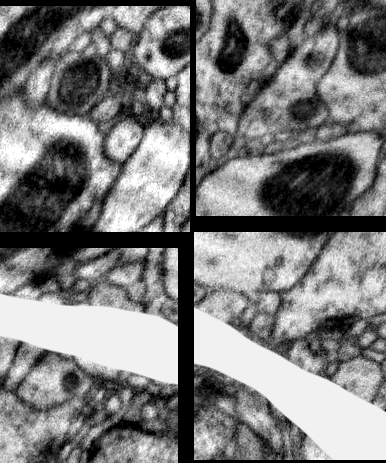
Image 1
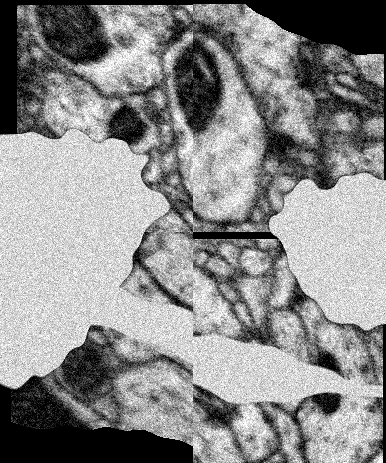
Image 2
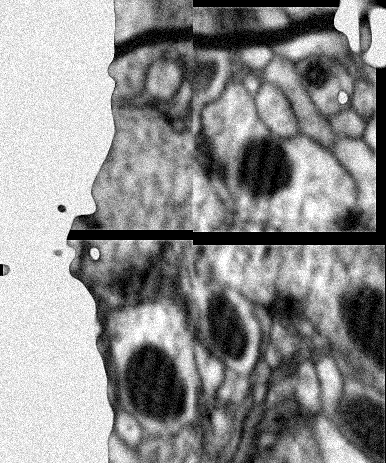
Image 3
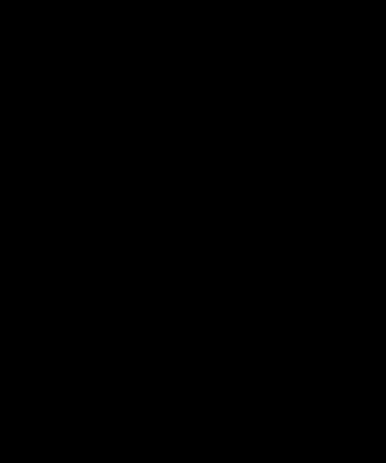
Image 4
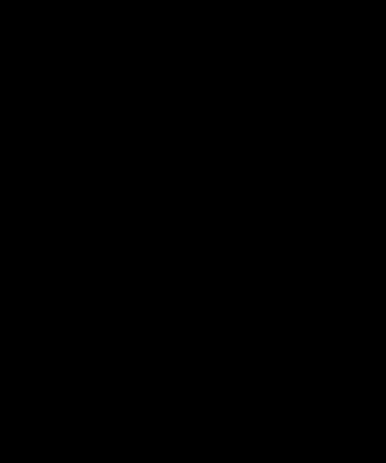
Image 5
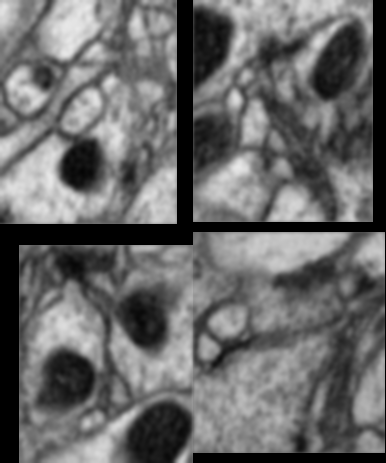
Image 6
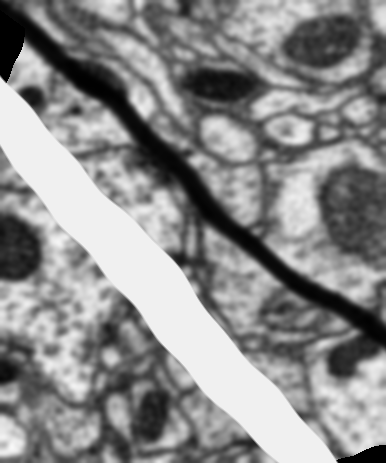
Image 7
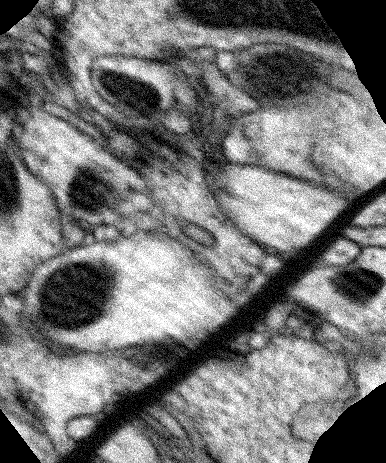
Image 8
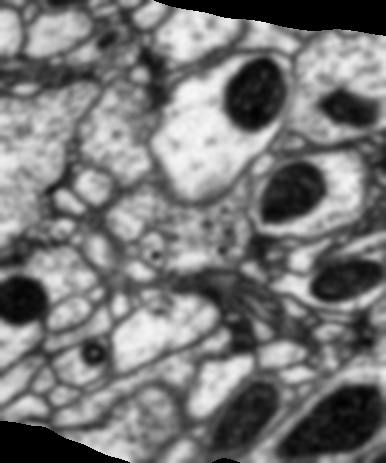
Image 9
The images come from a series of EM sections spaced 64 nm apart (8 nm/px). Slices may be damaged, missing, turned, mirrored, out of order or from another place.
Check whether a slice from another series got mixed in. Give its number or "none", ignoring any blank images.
7

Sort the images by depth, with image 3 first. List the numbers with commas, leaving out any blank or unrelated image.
3, 9, 6, 8, 2, 1

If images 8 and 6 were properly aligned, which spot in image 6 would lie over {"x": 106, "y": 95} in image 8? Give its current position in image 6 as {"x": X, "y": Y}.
{"x": 358, "y": 52}

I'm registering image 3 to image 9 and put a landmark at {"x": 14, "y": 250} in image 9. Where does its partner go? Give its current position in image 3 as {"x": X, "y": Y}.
{"x": 214, "y": 173}

